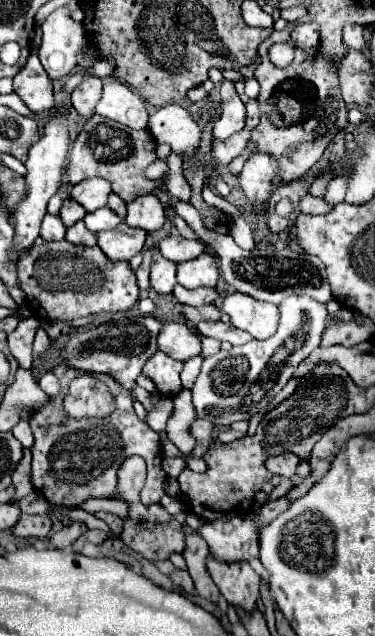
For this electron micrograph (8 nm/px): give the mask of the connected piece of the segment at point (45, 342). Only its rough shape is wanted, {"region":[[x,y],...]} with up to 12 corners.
{"region":[[39,328],[33,340],[33,352],[49,350],[49,338]]}

